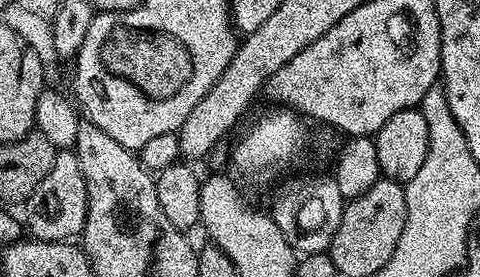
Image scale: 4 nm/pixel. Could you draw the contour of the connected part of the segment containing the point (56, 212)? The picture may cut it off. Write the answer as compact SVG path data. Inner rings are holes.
M73 149L60 150L55 155L55 163L51 163L51 171L43 178L43 183L35 187L35 191L24 202L24 220L34 238L38 241L68 241L80 238L85 230L87 219L87 183L83 179L83 167L79 167L79 159Z

